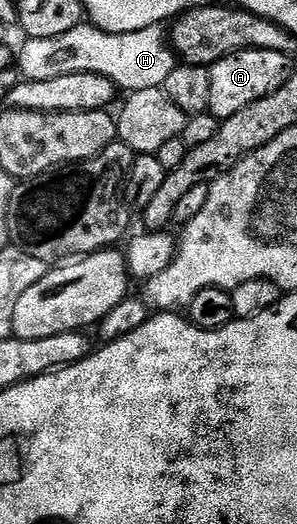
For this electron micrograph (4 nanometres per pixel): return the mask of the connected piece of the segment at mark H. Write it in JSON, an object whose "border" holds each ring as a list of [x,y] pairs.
{"border":[[[83,23],[72,27],[72,31],[64,31],[64,35],[56,35],[56,39],[26,39],[23,42],[22,50],[16,53],[16,65],[28,81],[60,79],[60,75],[73,73],[99,73],[112,79],[119,90],[131,94],[163,88],[176,64],[176,54],[162,25],[131,33],[109,33]]]}

